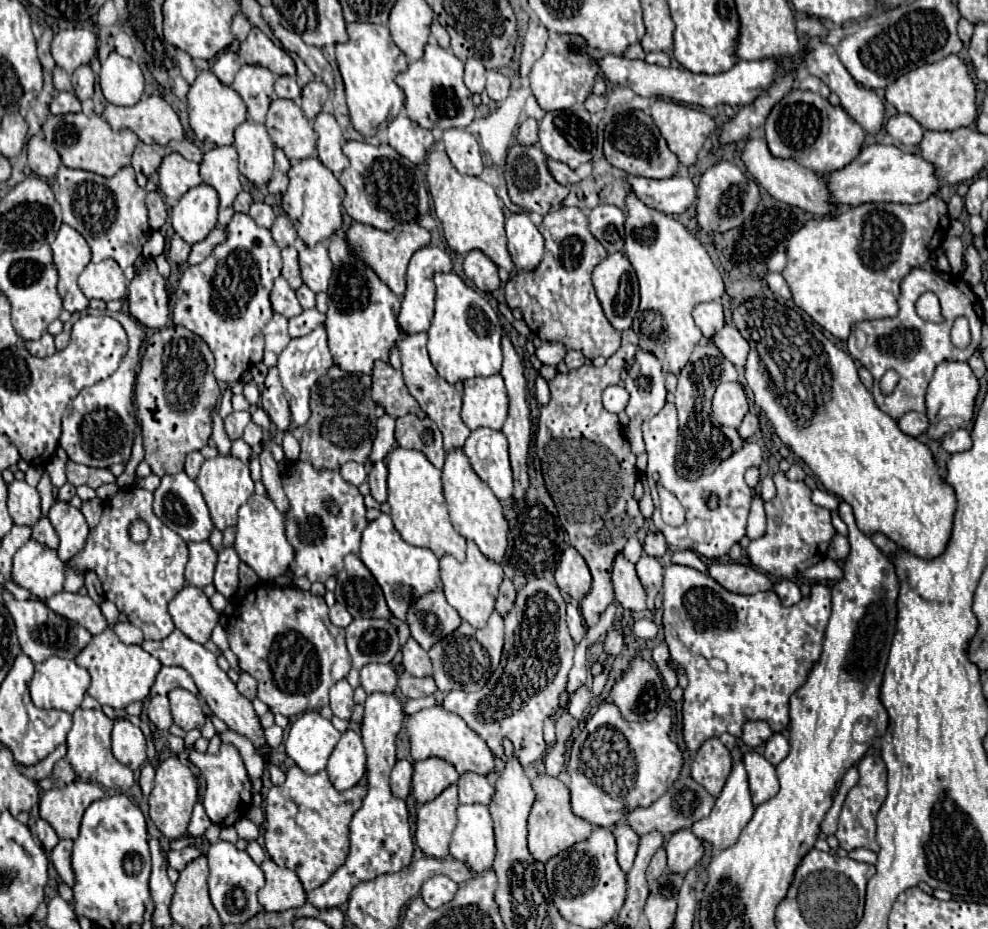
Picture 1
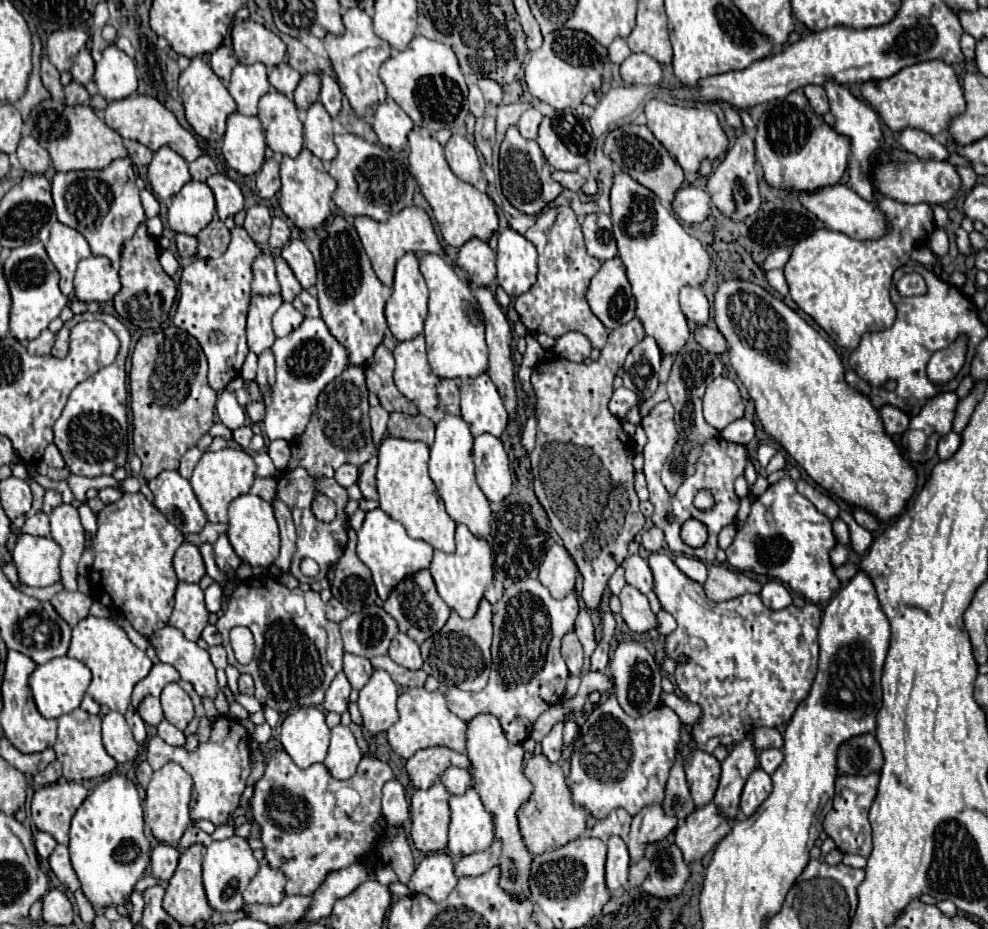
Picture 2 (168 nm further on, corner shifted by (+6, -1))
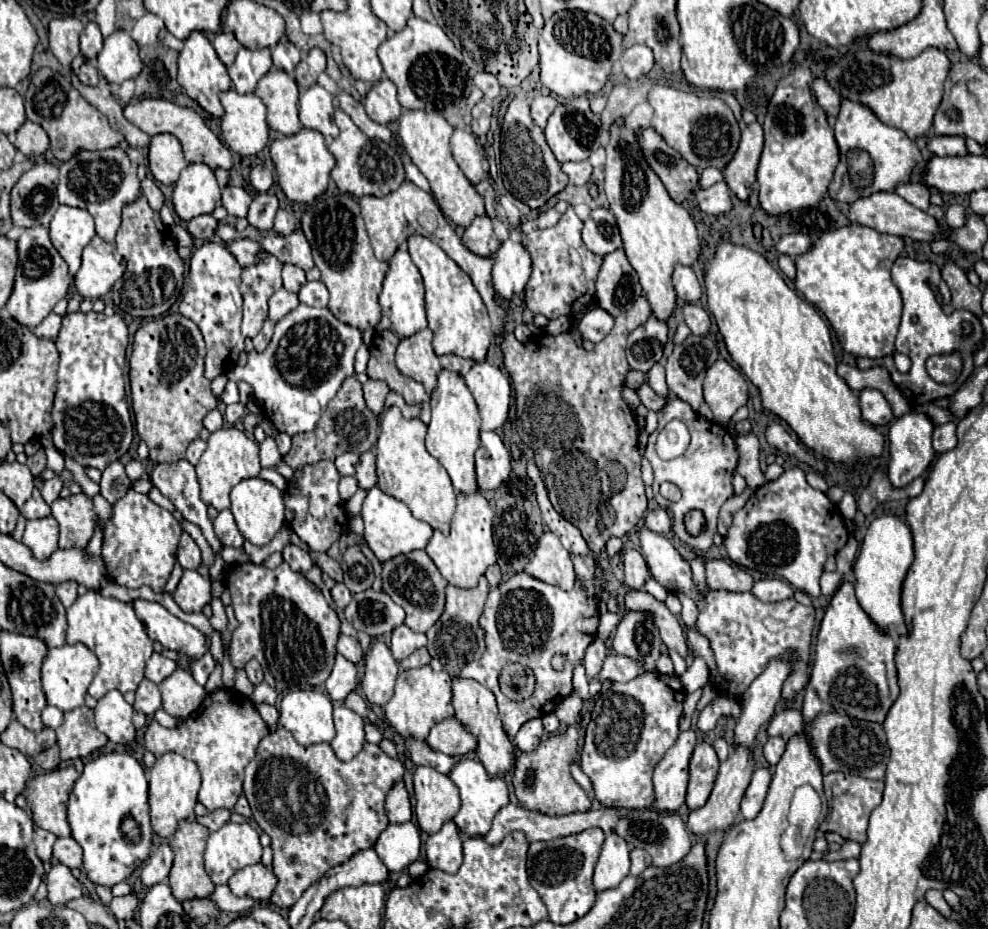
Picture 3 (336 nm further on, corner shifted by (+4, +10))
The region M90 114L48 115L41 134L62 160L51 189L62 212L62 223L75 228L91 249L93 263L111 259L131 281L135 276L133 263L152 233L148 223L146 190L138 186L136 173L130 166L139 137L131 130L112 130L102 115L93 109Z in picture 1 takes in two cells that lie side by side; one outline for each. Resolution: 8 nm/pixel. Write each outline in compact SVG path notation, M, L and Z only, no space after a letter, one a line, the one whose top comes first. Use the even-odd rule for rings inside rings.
M93 109L89 112L85 114L86 111L82 110L57 116L48 115L41 134L47 144L59 152L62 165L112 178L121 168L130 166L132 154L140 143L139 137L128 129L112 130L102 115L97 115Z
M61 165L57 175L51 181L52 192L61 208L62 223L75 228L83 236L84 241L87 241L92 252L91 261L96 263L111 259L120 266L128 281L134 278L136 270L133 263L142 254L141 249L152 233L152 228L149 227L147 220L146 190L138 186L135 180L136 173L131 166L124 166L112 178L104 178L104 176L99 176L99 174L94 174L88 170L73 169Z

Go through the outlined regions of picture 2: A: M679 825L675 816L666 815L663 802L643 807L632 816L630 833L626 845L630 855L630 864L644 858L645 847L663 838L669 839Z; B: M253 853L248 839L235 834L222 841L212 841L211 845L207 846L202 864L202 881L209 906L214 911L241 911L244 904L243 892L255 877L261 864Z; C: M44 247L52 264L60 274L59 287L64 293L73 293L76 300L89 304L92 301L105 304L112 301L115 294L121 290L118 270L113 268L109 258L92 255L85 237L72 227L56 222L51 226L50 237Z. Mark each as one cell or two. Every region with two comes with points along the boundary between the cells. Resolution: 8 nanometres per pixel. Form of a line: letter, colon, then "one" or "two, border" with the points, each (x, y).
A: one
B: one
C: two, border (91, 253), (77, 264), (73, 275), (73, 292)

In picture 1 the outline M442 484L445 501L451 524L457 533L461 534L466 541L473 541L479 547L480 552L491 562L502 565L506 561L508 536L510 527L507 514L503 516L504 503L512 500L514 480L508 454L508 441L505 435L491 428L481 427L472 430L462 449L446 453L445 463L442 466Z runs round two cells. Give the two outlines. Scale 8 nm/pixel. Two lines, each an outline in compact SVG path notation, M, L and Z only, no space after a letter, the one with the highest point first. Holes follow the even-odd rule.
M491 428L472 430L462 446L471 469L492 490L495 497L507 503L512 500L514 480L505 435Z
M462 449L446 453L442 466L442 484L451 524L466 541L473 541L480 552L491 562L502 565L506 561L510 527L507 514L503 516L504 503L495 497L481 478L471 469Z

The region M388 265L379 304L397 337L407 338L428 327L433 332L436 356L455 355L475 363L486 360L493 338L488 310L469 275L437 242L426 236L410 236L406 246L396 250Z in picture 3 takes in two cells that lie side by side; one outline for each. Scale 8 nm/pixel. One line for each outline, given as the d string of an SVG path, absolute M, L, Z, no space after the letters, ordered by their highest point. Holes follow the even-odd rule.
M410 236L406 243L411 260L419 269L425 288L428 328L433 332L432 347L436 356L459 356L485 361L492 340L488 310L469 275L449 258L447 252L426 236Z
M407 246L399 247L388 265L389 271L382 284L379 304L382 308L382 315L387 316L391 322L392 332L400 339L407 338L428 327L423 277L411 260Z

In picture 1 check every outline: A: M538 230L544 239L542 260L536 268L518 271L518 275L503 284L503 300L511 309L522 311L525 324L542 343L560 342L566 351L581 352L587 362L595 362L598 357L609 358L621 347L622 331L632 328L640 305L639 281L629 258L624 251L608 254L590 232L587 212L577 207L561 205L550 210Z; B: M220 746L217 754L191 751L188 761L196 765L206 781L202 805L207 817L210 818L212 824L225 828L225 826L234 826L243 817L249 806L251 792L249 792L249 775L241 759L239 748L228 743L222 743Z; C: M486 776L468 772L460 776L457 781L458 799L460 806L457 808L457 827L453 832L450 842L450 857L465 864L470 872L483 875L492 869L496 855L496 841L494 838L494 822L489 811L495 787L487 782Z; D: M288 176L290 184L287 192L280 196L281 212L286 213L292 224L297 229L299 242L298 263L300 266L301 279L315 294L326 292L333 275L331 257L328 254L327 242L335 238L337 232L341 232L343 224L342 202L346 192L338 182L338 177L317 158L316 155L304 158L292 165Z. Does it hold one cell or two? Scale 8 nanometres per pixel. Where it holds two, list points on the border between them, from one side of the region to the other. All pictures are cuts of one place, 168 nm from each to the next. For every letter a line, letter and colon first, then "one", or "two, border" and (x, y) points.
A: two, border (608, 254), (592, 270), (591, 280), (604, 316), (614, 327), (621, 331)
B: one
C: two, border (460, 805), (483, 803), (487, 807)
D: two, border (299, 242), (301, 241), (308, 246), (313, 246), (320, 242), (326, 244)

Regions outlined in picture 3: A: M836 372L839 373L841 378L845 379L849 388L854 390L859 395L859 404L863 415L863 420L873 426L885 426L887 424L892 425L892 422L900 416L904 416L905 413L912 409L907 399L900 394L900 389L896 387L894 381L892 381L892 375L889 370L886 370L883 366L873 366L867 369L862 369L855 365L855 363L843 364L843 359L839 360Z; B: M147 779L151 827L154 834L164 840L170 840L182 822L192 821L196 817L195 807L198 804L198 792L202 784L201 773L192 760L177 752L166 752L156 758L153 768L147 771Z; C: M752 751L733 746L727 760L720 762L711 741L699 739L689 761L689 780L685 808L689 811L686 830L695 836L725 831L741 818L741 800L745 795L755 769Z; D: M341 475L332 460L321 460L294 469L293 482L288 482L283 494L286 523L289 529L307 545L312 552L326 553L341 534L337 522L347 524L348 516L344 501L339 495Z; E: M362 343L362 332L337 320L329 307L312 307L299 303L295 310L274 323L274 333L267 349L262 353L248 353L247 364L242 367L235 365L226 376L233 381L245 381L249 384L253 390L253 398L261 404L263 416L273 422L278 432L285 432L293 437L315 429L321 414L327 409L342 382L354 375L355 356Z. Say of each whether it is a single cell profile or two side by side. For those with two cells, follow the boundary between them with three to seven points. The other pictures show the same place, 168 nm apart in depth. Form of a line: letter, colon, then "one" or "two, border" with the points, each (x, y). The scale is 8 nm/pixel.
A: two, border (857, 392), (865, 387), (877, 389), (884, 396), (896, 417)
B: one
C: two, border (720, 762), (714, 784), (706, 801), (703, 805), (689, 811)
D: one
E: one

